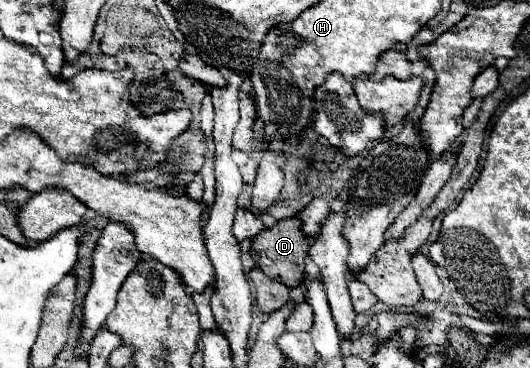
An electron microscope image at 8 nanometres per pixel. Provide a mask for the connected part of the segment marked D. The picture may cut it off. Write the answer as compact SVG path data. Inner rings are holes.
M281 219L273 227L263 229L255 239L251 239L251 257L255 259L255 265L271 279L277 279L285 283L287 287L301 285L303 269L305 269L305 255L309 253L309 243L305 241L305 235L301 233L301 219Z

